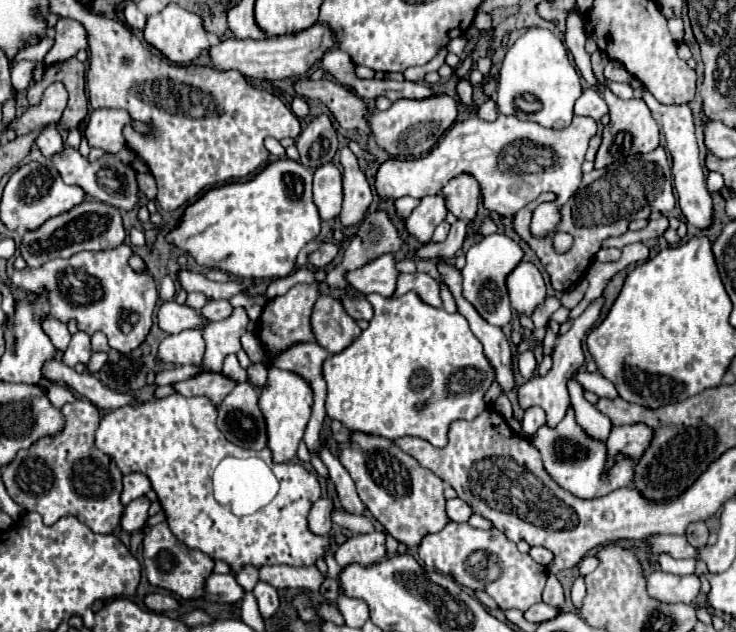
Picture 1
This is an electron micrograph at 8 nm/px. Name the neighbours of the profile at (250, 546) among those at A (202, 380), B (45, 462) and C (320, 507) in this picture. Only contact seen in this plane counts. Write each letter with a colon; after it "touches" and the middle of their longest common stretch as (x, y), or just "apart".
A: touches (197, 395)
B: touches (103, 451)
C: touches (308, 522)

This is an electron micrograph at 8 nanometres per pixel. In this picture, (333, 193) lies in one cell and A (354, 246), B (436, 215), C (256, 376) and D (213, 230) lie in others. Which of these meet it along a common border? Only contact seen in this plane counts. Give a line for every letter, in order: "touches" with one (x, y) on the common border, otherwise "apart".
A: apart
B: apart
C: apart
D: touches (313, 201)

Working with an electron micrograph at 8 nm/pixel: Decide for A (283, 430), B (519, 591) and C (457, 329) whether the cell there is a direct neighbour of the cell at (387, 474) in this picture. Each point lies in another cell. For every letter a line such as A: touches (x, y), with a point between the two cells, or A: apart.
A: apart
B: touches (431, 533)
C: touches (373, 435)

